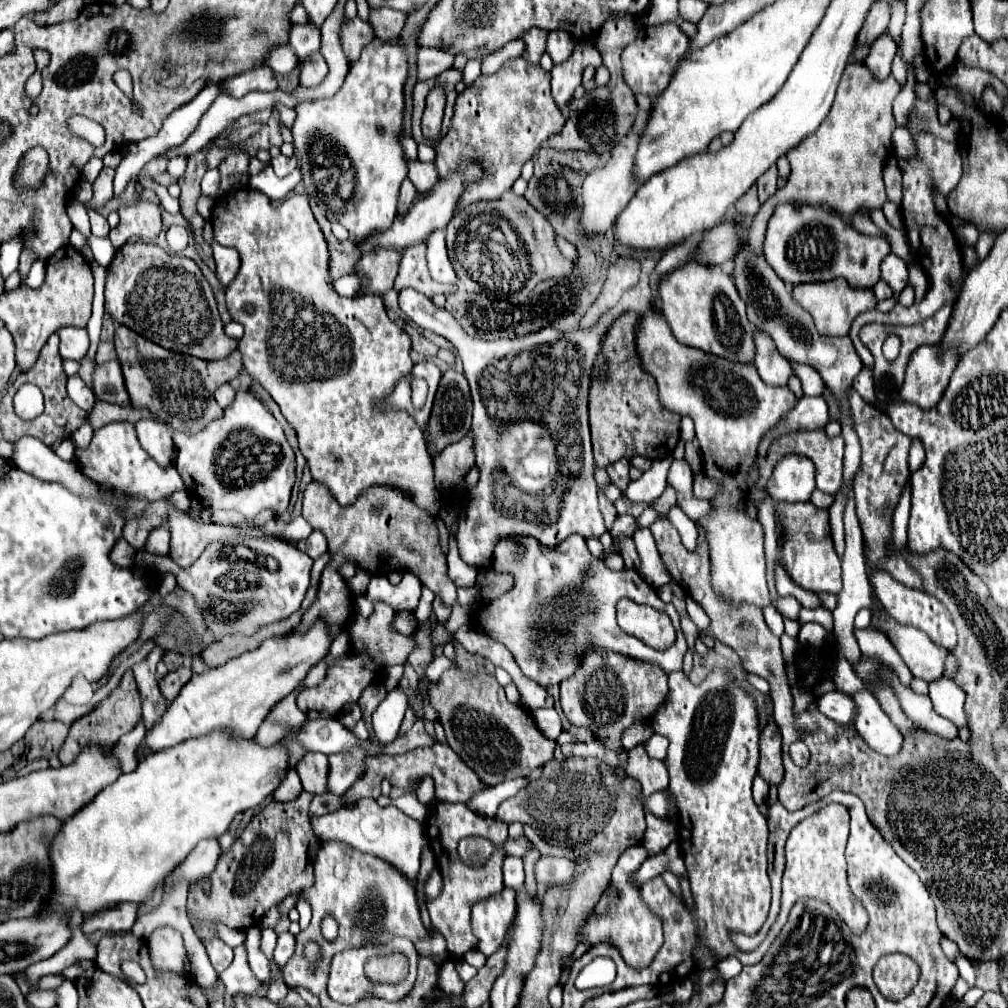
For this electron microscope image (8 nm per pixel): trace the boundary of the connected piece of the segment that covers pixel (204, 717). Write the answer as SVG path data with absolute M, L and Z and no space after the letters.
M318 619L306 633L294 631L288 635L268 637L254 651L246 651L216 669L192 675L188 685L184 685L180 695L172 701L162 721L144 737L146 747L154 753L220 727L230 727L242 737L254 737L270 709L290 695L312 667L326 659L330 645L330 629L324 619Z

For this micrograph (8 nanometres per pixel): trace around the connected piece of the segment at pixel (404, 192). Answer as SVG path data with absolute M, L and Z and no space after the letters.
M404 179L402 187L400 187L400 201L398 201L397 213L404 215L406 209L408 209L408 205L413 203L414 197L416 197L416 189L414 189L412 181L410 179Z

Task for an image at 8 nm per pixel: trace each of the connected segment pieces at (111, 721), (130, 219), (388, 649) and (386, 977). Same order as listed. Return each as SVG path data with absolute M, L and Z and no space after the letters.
M128 671L128 673L122 677L118 689L114 689L108 699L104 699L90 715L78 719L78 721L70 727L70 733L68 733L66 741L64 741L64 747L58 751L60 763L62 763L62 765L72 763L72 761L76 759L76 755L82 751L82 747L86 747L88 743L108 743L108 745L112 745L112 743L116 743L122 735L130 733L130 731L138 725L138 721L140 721L140 715L142 715L142 713L140 713L140 711L142 711L140 705L142 705L142 701L140 701L140 693L138 693L134 675L132 675L132 671Z
M138 197L136 203L128 205L128 207L120 207L118 215L120 215L120 223L116 229L110 231L110 241L114 243L116 249L120 249L124 243L132 241L132 239L144 239L144 241L152 241L158 237L158 233L162 231L162 207Z
M380 603L370 619L357 615L350 619L348 625L352 643L383 667L403 664L416 645L412 635L402 635L392 629L392 617L394 611Z
M390 955L390 957L376 957L368 963L366 969L370 981L374 984L394 984L402 981L408 973L408 963L404 955Z

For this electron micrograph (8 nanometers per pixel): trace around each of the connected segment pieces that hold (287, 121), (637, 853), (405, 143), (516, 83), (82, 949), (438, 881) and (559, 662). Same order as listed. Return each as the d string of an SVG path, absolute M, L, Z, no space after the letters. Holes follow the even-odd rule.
M280 103L276 105L275 109L278 111L282 122L291 129L296 118L295 110Z
M642 845L636 847L628 847L628 851L624 851L624 855L620 855L616 867L612 869L610 881L606 891L614 891L616 897L608 903L604 913L596 913L596 909L590 911L590 915L586 917L584 925L578 929L578 941L588 945L588 947L596 947L600 943L608 943L612 947L616 947L622 955L622 959L632 967L632 969L644 969L648 967L648 963L652 963L652 959L656 957L656 953L662 947L662 923L656 915L652 915L652 911L648 911L648 905L642 901L640 897L640 885L632 881L632 875L640 869L640 865L646 861L648 851Z
M406 133L398 135L398 141L400 141L400 145L402 145L402 149L404 149L406 157L416 159L416 141L414 141L410 135L406 135Z
M518 57L506 61L498 73L478 77L470 89L458 96L452 125L434 145L434 167L442 177L456 171L462 163L470 163L474 159L484 163L482 181L464 191L458 209L480 199L498 199L520 177L520 169L534 157L540 143L564 127L566 119L554 103L548 83L548 73L540 65L534 67Z
M72 909L72 917L70 920L70 927L72 929L72 941L62 949L58 951L56 955L52 955L50 959L44 959L44 961L38 961L34 965L30 965L26 969L26 977L34 989L34 983L42 977L42 975L54 975L54 973L60 973L64 967L76 963L76 959L90 959L94 961L96 959L96 953L98 953L98 947L86 939L83 933L80 933L80 923L83 920L82 914Z
M432 875L428 879L428 883L426 883L426 897L434 899L434 897L440 895L440 891L442 891L442 877L440 875Z
M570 535L564 543L558 543L556 547L544 547L532 537L502 539L494 547L492 565L496 571L512 573L516 583L512 591L508 591L500 599L490 601L488 607L478 613L476 627L492 639L504 643L512 651L522 673L538 681L542 687L556 685L562 679L570 677L578 667L582 647L588 643L608 647L634 659L654 661L666 673L682 669L688 645L682 635L680 617L674 605L662 603L656 589L650 587L638 571L610 571L604 563L594 561L582 535ZM588 563L594 563L594 575L584 581L582 571ZM622 597L628 597L642 605L654 605L656 611L664 611L672 619L676 629L676 641L672 643L672 647L660 651L648 647L632 635L626 635L618 627L614 613L614 601L620 601Z

